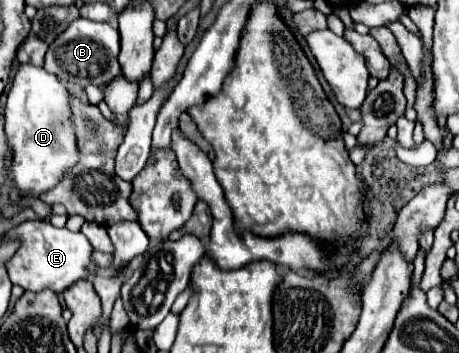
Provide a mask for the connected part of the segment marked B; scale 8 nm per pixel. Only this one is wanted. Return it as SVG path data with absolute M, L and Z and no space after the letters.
M78 17L66 27L66 33L54 41L44 57L44 69L54 73L58 79L74 85L86 85L94 83L98 87L110 83L116 75L120 75L120 65L118 65L118 51L120 51L120 37L118 29L112 27L110 23L98 23L90 21L84 17Z

